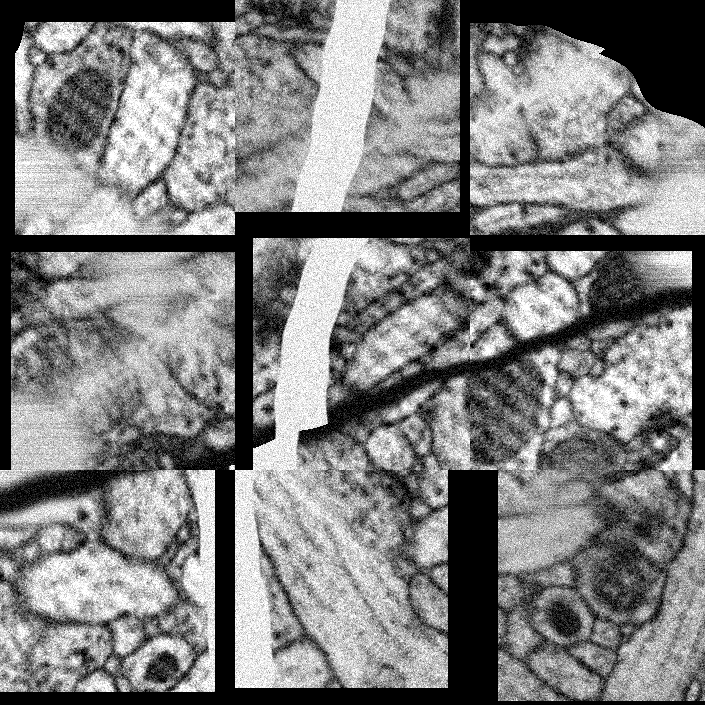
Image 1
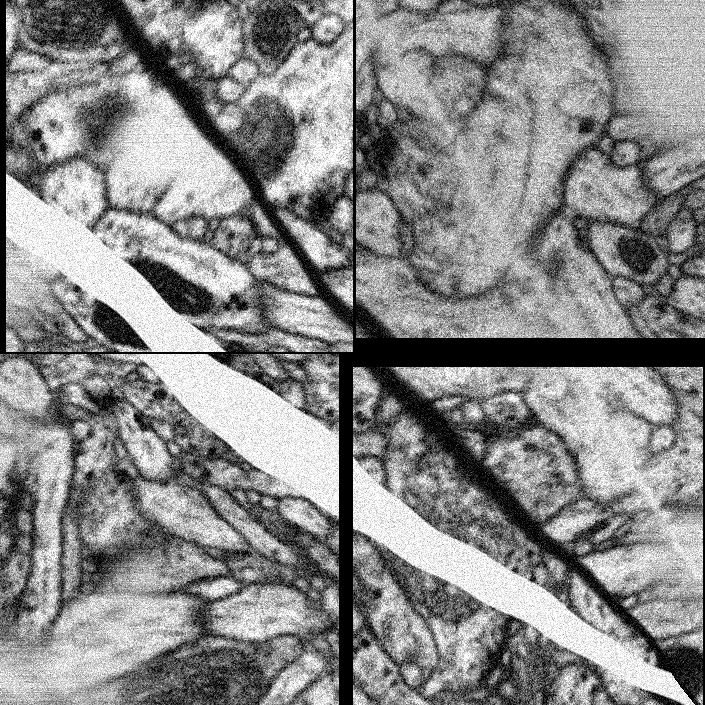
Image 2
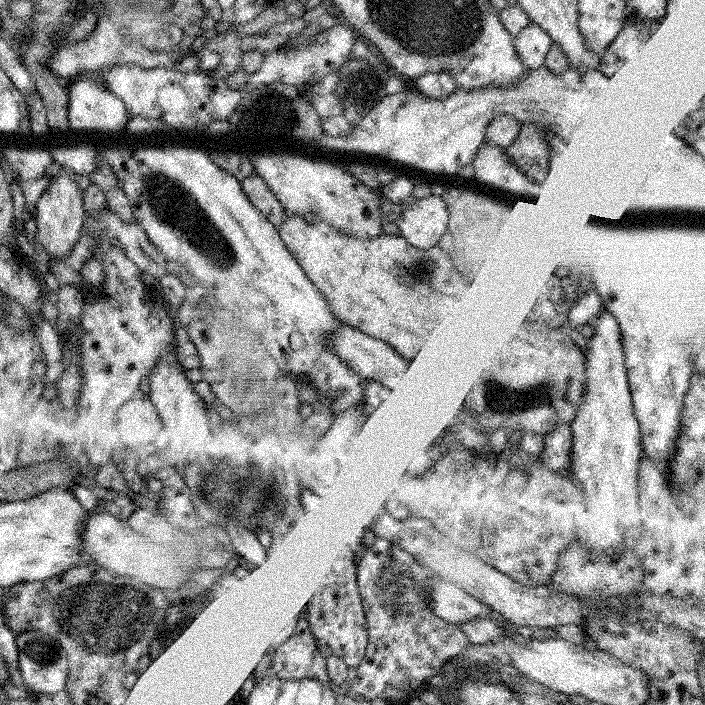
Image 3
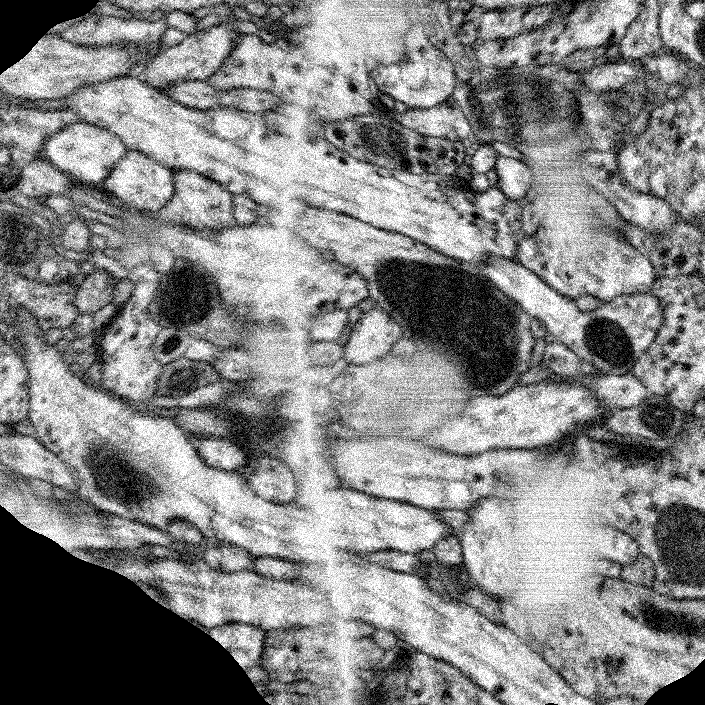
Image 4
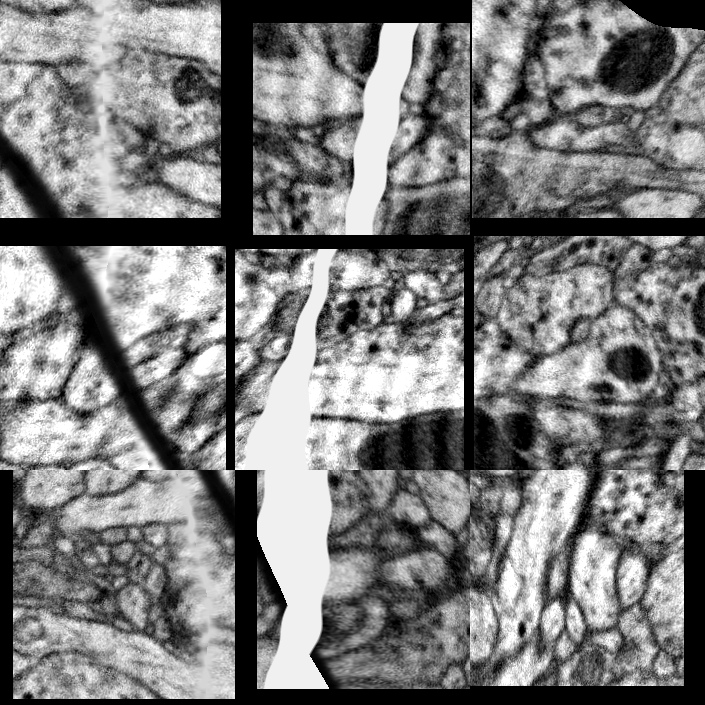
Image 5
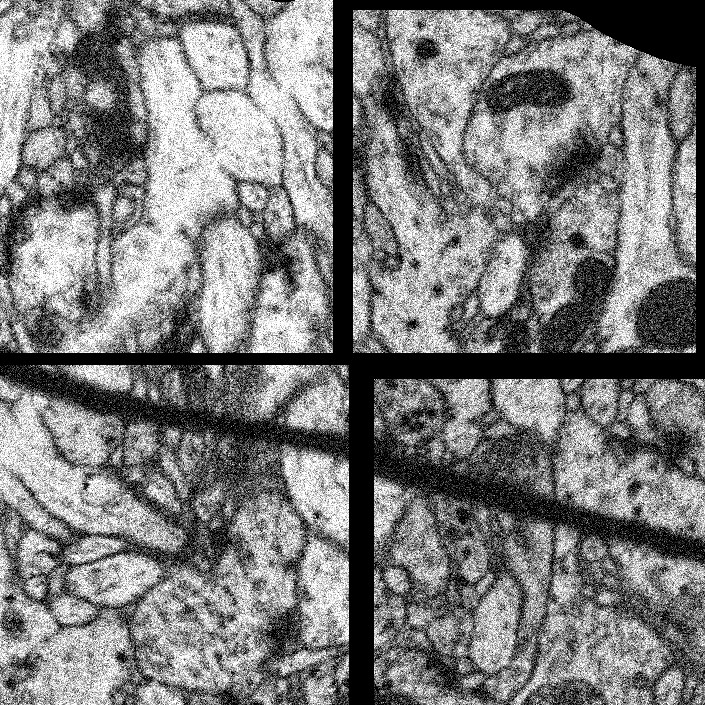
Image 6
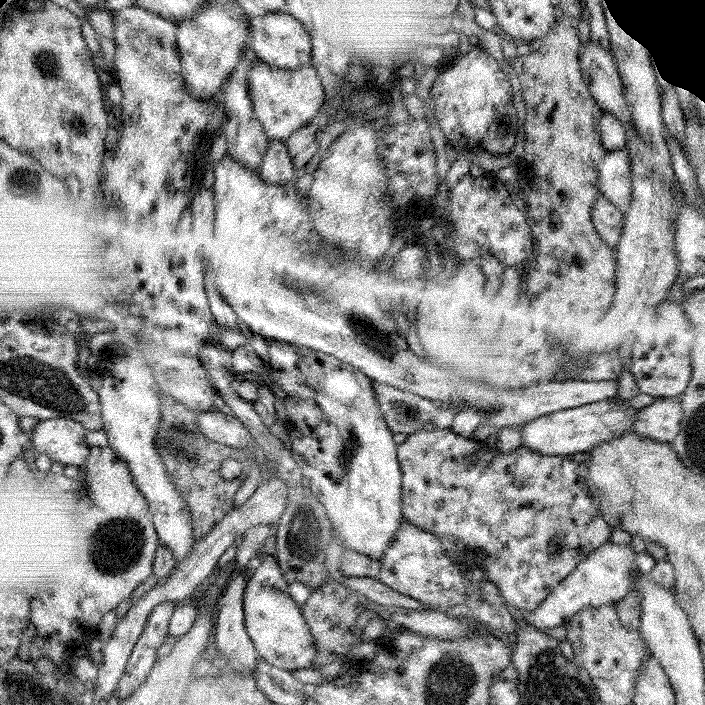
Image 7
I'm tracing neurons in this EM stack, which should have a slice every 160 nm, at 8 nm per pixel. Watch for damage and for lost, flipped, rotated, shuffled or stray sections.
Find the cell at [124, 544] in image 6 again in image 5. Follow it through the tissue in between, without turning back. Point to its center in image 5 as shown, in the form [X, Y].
[574, 623]

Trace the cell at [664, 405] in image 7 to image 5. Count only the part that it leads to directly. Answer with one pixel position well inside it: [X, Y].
[631, 572]

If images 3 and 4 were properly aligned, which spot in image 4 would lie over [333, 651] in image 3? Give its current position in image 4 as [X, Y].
[657, 65]

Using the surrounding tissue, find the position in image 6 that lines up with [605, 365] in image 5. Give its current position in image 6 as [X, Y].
[331, 586]

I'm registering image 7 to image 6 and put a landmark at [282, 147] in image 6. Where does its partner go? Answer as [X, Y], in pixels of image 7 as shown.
[262, 115]

